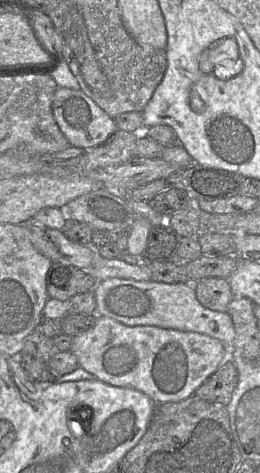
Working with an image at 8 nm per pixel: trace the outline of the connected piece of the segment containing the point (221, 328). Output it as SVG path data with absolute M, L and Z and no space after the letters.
M109 278L98 281L93 290L98 316L107 316L128 326L156 326L186 332L197 332L221 341L232 349L235 328L227 312L204 307L197 299L194 283L163 283Z

